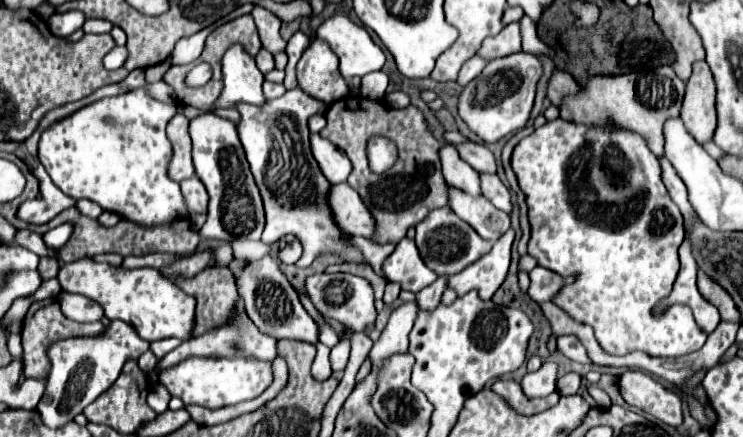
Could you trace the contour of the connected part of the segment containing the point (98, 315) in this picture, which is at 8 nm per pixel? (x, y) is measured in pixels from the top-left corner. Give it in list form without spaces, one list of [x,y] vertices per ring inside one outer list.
[[[60,292],[58,302],[62,306],[64,316],[74,322],[100,322],[104,318],[100,304],[96,304],[94,300],[88,300],[86,296],[72,294],[72,292]]]

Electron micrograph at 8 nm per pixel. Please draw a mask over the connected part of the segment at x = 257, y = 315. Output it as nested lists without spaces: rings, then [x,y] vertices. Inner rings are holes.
[[[264,256],[262,260],[240,260],[232,258],[228,268],[234,274],[236,288],[240,292],[240,298],[244,300],[244,310],[248,318],[256,324],[256,328],[268,336],[276,336],[278,340],[282,338],[292,338],[292,340],[302,340],[302,342],[318,342],[318,326],[310,318],[310,314],[302,308],[296,290],[280,270],[280,262],[274,260],[272,256]]]

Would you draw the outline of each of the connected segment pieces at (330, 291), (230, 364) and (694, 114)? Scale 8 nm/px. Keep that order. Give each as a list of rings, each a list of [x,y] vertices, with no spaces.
[[[312,274],[306,278],[306,292],[324,318],[338,320],[348,332],[366,332],[376,320],[374,290],[366,278],[354,274]]]
[[[190,356],[182,360],[178,366],[164,370],[160,382],[168,388],[168,392],[184,402],[184,406],[198,404],[204,408],[224,408],[238,402],[252,400],[260,396],[274,380],[272,362],[256,360],[254,356],[234,356],[234,358],[206,358],[206,356]]]
[[[706,62],[696,64],[686,86],[682,122],[686,130],[700,142],[712,142],[718,126],[716,114],[716,84]]]

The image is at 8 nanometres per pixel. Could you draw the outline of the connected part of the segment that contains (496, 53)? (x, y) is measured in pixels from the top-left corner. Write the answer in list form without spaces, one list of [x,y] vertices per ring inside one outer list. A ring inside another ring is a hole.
[[[512,22],[500,34],[484,40],[478,54],[488,56],[488,60],[494,60],[494,58],[500,58],[500,56],[508,56],[512,52],[520,52],[520,48],[522,48],[520,22]]]

